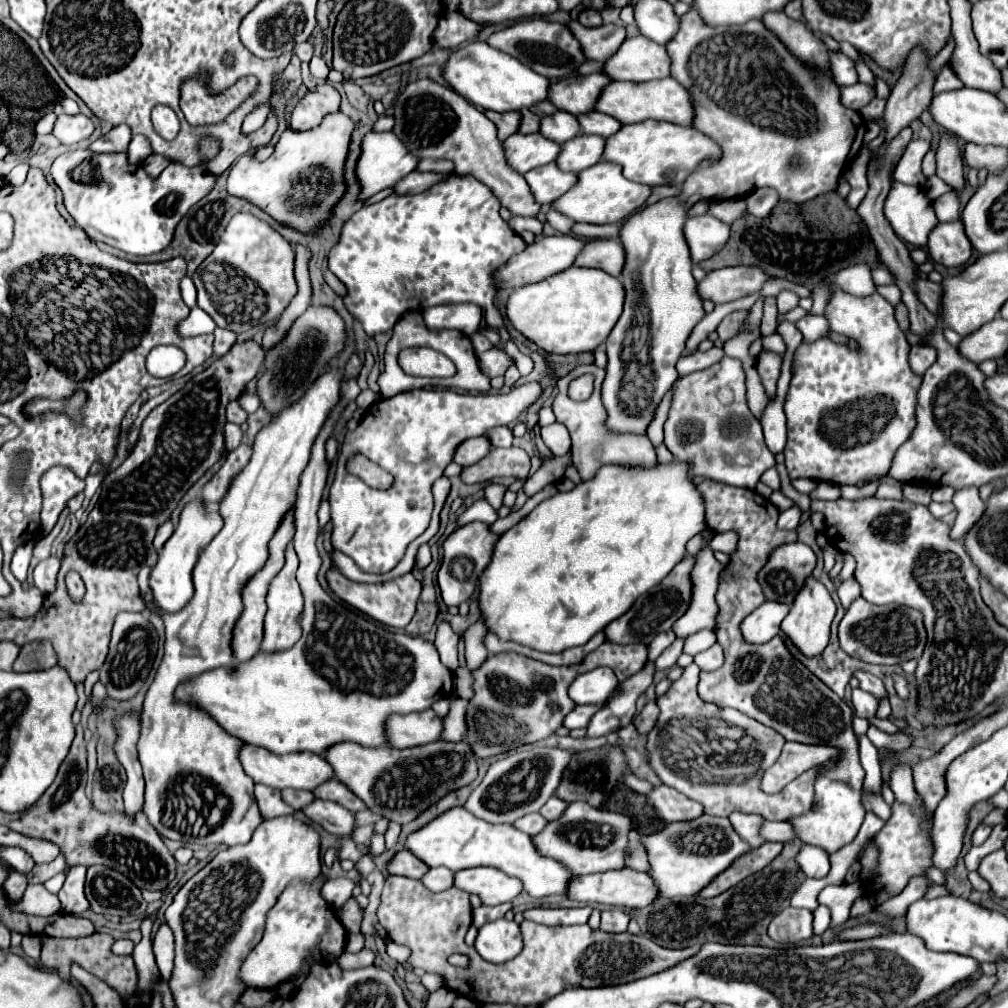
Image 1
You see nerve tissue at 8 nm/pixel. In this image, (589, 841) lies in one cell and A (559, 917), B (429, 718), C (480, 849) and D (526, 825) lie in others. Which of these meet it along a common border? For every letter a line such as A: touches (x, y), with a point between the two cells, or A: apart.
A: apart
B: apart
C: touches (552, 858)
D: touches (540, 830)

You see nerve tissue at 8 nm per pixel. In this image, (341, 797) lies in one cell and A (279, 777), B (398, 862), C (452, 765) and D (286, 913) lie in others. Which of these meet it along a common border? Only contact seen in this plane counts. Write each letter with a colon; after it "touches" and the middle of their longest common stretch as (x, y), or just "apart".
A: touches (323, 783)
B: apart
C: touches (352, 791)
D: apart

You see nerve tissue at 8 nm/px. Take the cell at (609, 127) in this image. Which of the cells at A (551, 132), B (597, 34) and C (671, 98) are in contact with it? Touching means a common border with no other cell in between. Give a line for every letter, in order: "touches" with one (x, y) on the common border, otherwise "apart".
A: touches (579, 124)
B: apart
C: touches (610, 115)

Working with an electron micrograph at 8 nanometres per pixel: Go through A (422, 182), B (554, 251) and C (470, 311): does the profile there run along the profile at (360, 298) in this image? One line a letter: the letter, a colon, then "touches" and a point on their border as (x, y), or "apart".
A: touches (424, 190)
B: touches (503, 264)
C: touches (460, 303)

